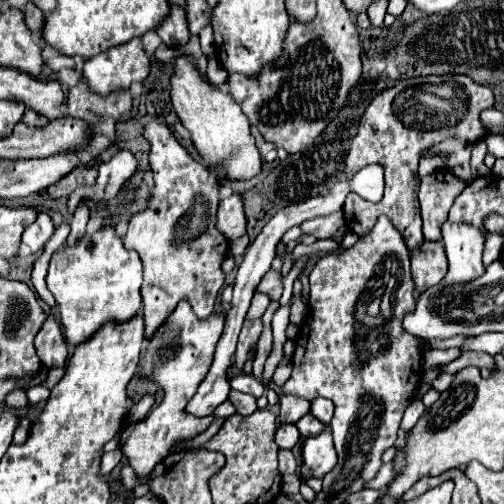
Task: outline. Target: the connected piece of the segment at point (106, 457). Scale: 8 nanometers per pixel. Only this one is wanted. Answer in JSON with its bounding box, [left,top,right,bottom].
[100,449,123,476]

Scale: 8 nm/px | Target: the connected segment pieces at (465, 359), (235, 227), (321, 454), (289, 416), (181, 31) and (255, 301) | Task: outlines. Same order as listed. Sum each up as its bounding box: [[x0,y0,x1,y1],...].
[[442,352,494,374],[218,194,246,242],[302,428,336,478],[280,392,310,424],[156,6,190,48],[248,292,270,320]]

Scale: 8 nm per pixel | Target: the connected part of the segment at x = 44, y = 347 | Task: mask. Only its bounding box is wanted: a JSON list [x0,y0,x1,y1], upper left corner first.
[34,312,68,368]

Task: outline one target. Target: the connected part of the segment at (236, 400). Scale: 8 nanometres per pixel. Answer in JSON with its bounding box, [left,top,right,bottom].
[228,390,256,416]

